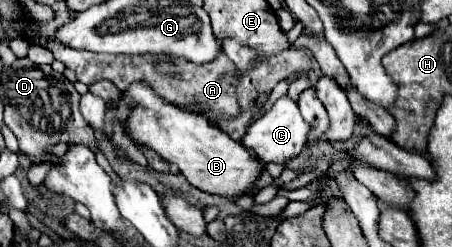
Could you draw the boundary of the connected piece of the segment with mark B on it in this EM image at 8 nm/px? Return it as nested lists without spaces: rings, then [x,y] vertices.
[[[145,81],[131,83],[123,97],[131,101],[131,109],[127,115],[127,131],[129,137],[151,151],[155,151],[161,159],[165,159],[171,165],[177,165],[181,175],[197,189],[205,193],[215,193],[227,199],[235,199],[237,195],[243,195],[253,181],[261,173],[261,163],[249,155],[249,151],[233,141],[227,133],[217,129],[207,117],[201,117],[199,113],[185,111],[167,99],[159,97],[153,87]]]

